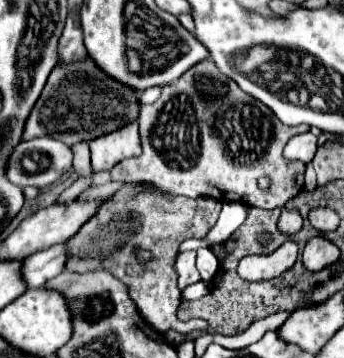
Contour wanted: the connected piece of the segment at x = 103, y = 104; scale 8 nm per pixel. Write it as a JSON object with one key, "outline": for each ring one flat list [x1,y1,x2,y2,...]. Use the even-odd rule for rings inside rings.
{"outline":[[87,59,87,63,79,63,75,67,79,67,79,83,45,83,45,87,49,87,47,91,57,89,59,93,55,99,37,99,37,103,33,105,33,109,27,117,21,139,33,139,33,137,47,133,47,135,63,141,65,145,73,145,75,171,79,171,81,175,89,175,91,161,89,161,89,145,85,141,105,135,107,131,115,131,123,123,135,121,141,107,139,107,135,91,127,91,127,87,119,87,119,83,115,83,113,79,107,79,107,75,103,75,103,71,99,71,91,63,91,59]]}

